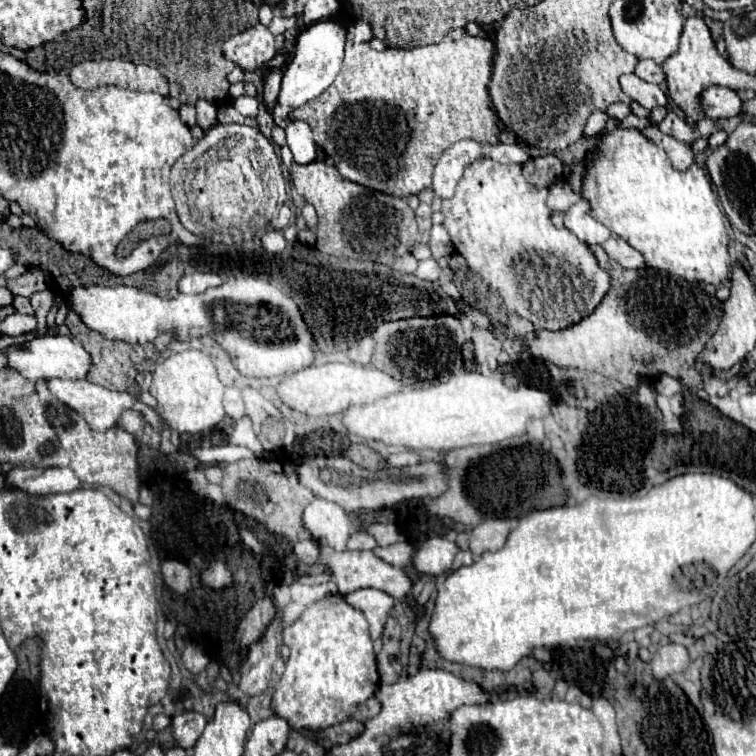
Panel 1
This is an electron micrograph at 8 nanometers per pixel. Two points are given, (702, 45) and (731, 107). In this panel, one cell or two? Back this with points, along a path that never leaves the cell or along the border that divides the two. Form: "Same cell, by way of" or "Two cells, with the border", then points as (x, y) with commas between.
Two cells, with the border (705, 115), (701, 111), (699, 99), (706, 88), (720, 85), (737, 91)

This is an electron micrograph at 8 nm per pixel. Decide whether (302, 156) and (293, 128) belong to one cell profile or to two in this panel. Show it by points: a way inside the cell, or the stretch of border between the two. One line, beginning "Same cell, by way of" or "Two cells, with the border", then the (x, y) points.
Same cell, by way of (297, 142)

